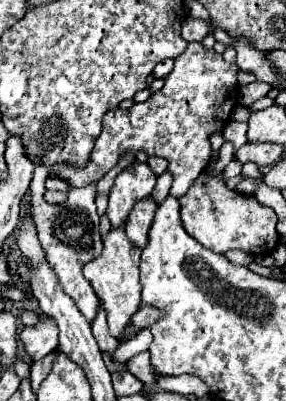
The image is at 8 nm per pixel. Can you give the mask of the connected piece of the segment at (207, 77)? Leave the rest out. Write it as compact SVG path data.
M189 43L181 57L175 59L175 69L165 77L165 85L157 93L129 109L105 113L103 131L85 167L69 163L51 165L49 177L63 179L71 187L87 187L111 171L123 153L135 155L137 151L145 151L149 157L163 157L169 161L169 173L173 175L171 195L177 199L183 197L211 161L211 135L225 127L239 105L237 71L237 63L227 63L219 53L203 47L203 43Z

